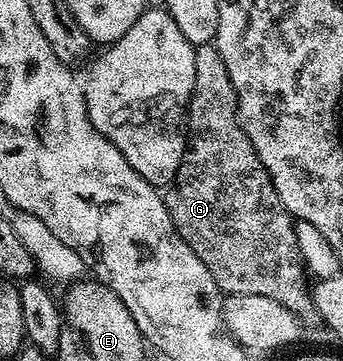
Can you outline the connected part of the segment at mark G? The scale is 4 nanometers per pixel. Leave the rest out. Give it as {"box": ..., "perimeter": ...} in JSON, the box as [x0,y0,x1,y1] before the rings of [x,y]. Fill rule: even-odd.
{"box":[164,43,315,321],"perimeter":[[[200,43],[195,46],[196,81],[188,104],[188,134],[186,152],[180,161],[180,169],[174,182],[165,188],[164,198],[170,220],[180,237],[208,265],[208,273],[216,281],[219,292],[227,296],[234,294],[256,294],[270,297],[284,305],[306,321],[315,314],[311,280],[306,280],[306,267],[302,264],[302,251],[298,248],[298,235],[294,232],[296,220],[284,209],[274,188],[274,181],[264,169],[252,141],[244,133],[238,120],[238,94],[224,69],[214,43]]]}

